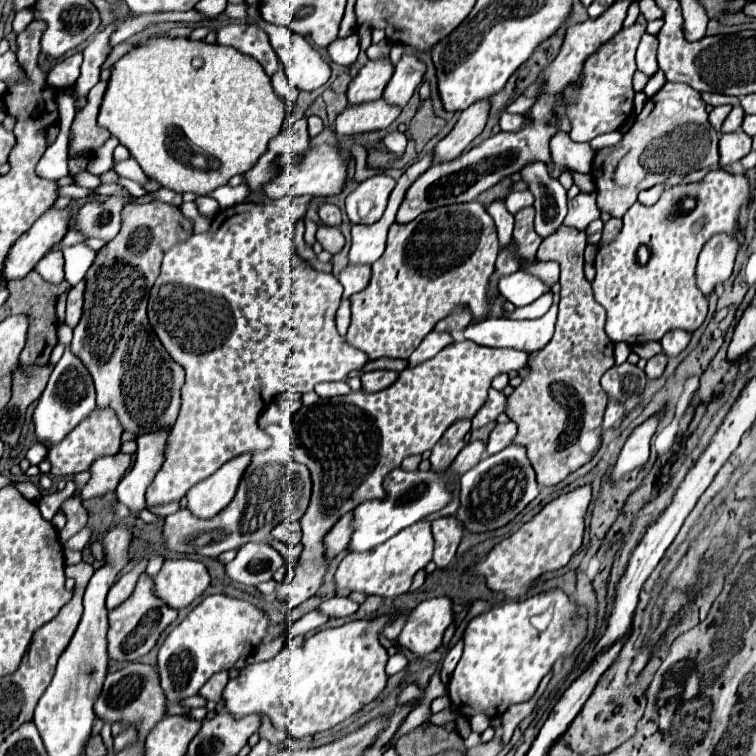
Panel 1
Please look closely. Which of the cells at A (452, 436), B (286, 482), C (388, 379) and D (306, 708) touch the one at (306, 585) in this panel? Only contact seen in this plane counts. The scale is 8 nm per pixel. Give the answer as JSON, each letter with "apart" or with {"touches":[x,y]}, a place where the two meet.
{"A":{"touches":[447,428]},"B":{"touches":[311,483]},"C":{"touches":[383,388]},"D":"apart"}

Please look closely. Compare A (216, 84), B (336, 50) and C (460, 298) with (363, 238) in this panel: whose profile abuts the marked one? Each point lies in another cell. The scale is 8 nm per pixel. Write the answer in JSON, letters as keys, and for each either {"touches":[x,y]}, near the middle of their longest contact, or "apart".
{"A":"apart","B":"apart","C":{"touches":[385,245]}}

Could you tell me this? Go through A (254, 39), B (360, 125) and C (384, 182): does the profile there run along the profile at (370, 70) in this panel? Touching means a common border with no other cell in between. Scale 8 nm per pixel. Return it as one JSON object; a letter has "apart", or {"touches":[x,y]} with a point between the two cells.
{"A":"apart","B":{"touches":[364,102]},"C":"apart"}

